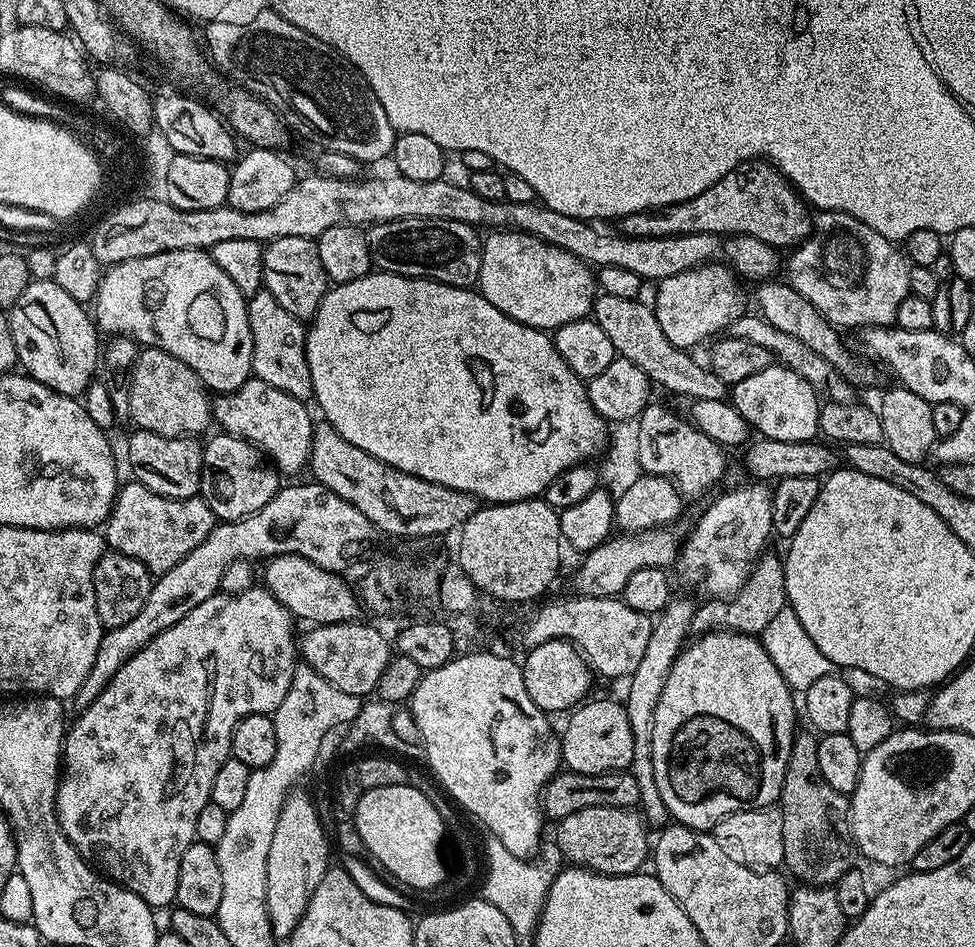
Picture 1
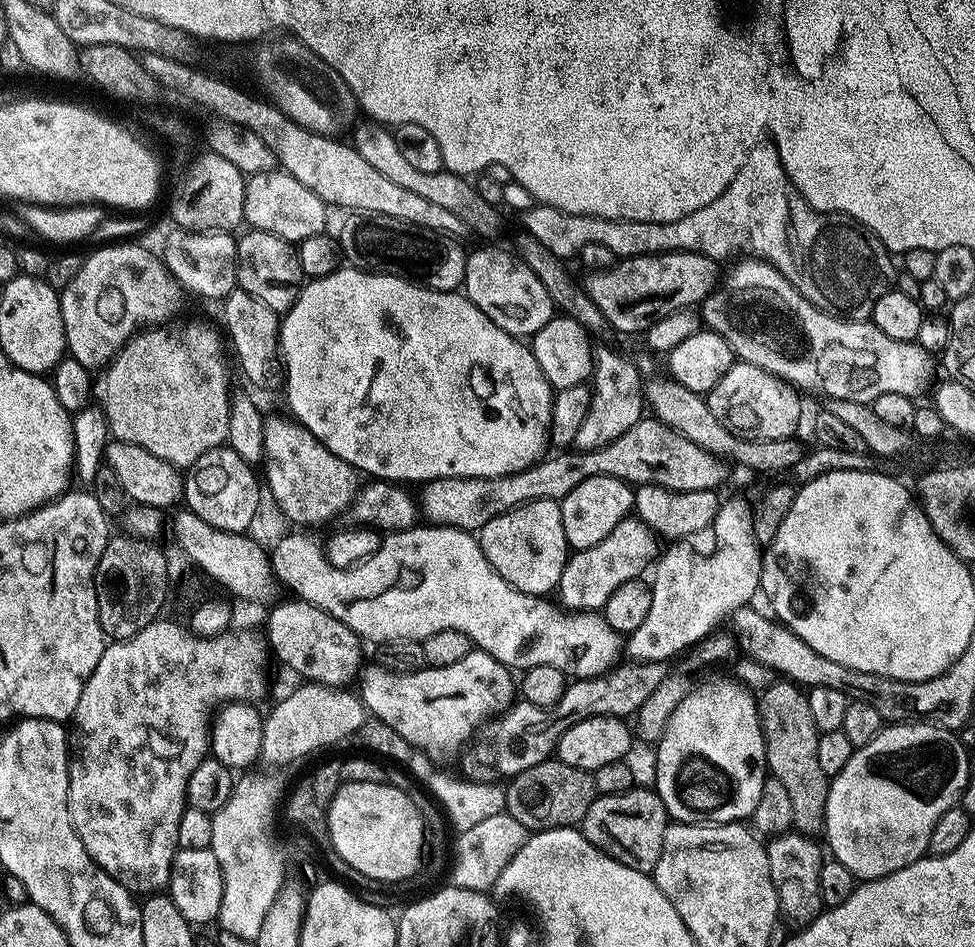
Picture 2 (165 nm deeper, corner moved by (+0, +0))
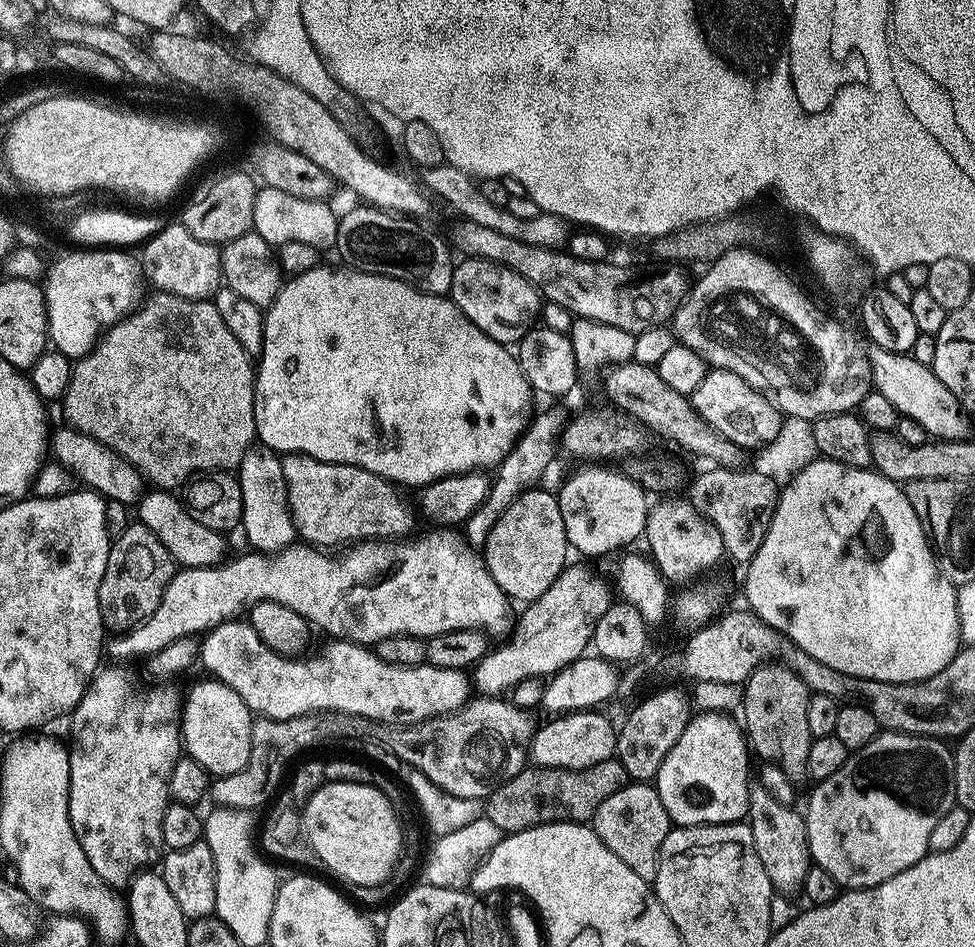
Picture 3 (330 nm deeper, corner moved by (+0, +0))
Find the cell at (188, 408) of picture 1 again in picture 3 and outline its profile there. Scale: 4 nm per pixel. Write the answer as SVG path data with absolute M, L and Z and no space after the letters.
M159 290L151 294L153 296L148 301L145 299L139 307L121 317L118 323L101 335L91 350L73 363L72 377L64 391L62 405L64 404L64 416L68 419L65 421L71 427L77 428L82 434L92 436L106 445L109 450L116 452L121 459L132 464L149 485L160 490L176 490L180 483L183 485L191 481L197 474L211 474L218 471L231 473L239 469L244 456L248 455L256 440L256 423L254 422L256 370L253 357L242 346L242 342L238 342L238 338L230 334L230 326L222 322L222 314L218 314L216 305L211 299L191 300L173 292Z

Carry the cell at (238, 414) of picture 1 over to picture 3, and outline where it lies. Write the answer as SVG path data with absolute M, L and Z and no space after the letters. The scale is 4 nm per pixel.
M299 454L285 455L283 462L292 518L299 535L305 536L309 545L336 550L332 548L352 544L355 540L388 542L413 535L416 512L392 481L358 466L322 462Z

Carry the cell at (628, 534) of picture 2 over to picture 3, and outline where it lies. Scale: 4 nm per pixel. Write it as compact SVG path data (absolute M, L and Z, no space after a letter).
M565 567L564 571L560 573L560 577L550 586L550 590L546 590L546 594L542 594L525 607L528 609L521 614L516 629L514 629L515 624L511 629L512 637L501 648L493 647L477 662L470 680L475 691L476 688L480 691L477 693L481 697L500 698L505 695L506 690L515 688L516 684L523 680L551 678L555 672L561 672L566 666L570 666L589 651L596 624L610 607L608 588L598 577L591 576L586 569L572 567Z

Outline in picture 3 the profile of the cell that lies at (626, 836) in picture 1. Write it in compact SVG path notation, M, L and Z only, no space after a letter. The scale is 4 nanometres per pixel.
M629 782L618 794L610 794L602 806L592 815L591 827L596 829L598 838L606 842L638 878L652 882L658 874L658 862L662 842L666 842L666 834L670 831L670 821L666 814L666 806L662 806L662 798L655 787L648 782Z

